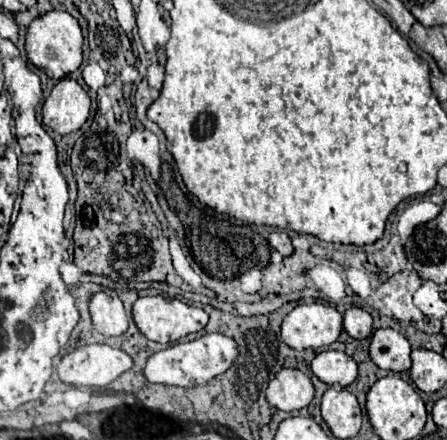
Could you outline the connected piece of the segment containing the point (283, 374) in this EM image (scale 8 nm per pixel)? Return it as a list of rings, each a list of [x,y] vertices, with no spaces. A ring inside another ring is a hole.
[[[283,368],[269,382],[265,396],[273,408],[293,412],[309,406],[309,402],[313,400],[313,392],[315,388],[307,374],[295,368]]]

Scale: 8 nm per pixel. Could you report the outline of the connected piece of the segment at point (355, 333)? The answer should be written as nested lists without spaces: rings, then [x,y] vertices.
[[[351,306],[343,312],[343,330],[355,338],[355,340],[363,340],[367,338],[371,332],[373,332],[373,320],[371,320],[371,314],[363,308],[357,308],[357,306]]]

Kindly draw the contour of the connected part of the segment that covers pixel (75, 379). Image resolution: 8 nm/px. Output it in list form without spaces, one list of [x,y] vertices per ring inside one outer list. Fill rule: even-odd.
[[[89,344],[65,354],[57,374],[65,384],[107,386],[133,366],[129,354],[107,344]]]

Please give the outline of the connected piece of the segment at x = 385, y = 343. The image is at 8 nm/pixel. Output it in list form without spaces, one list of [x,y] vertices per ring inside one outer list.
[[[379,328],[373,332],[369,356],[379,368],[391,372],[407,372],[411,368],[409,354],[411,346],[401,332],[395,332],[391,328]]]

